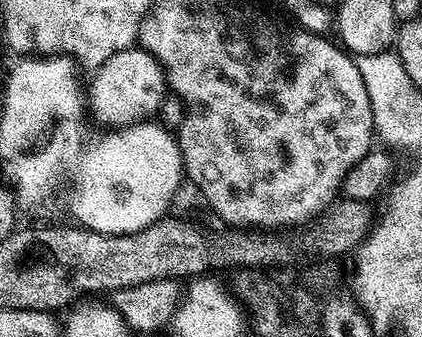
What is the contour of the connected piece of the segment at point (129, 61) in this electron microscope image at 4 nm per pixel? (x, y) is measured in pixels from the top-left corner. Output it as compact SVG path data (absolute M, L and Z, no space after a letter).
M142 47L118 52L99 65L88 86L89 109L111 127L126 127L146 122L158 114L161 103L167 98L166 77L160 63Z

